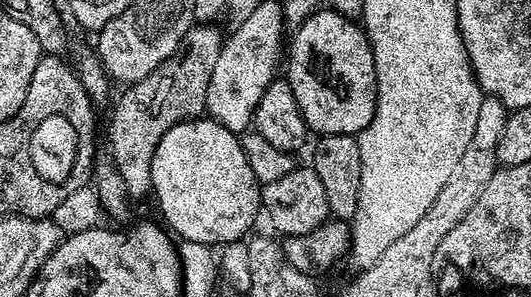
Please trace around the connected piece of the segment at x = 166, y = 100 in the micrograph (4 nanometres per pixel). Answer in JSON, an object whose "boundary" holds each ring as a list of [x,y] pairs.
{"boundary":[[[199,23],[192,27],[185,36],[183,44],[180,45],[178,53],[174,53],[165,63],[153,70],[145,79],[128,84],[127,89],[119,97],[115,110],[111,113],[111,123],[107,127],[107,145],[112,163],[121,171],[121,180],[125,183],[125,191],[128,198],[143,197],[152,192],[151,176],[153,175],[153,155],[157,151],[157,143],[177,123],[182,121],[193,121],[204,116],[207,108],[207,96],[209,95],[209,79],[213,75],[213,63],[223,50],[225,40],[224,34],[219,34],[214,24]]]}

